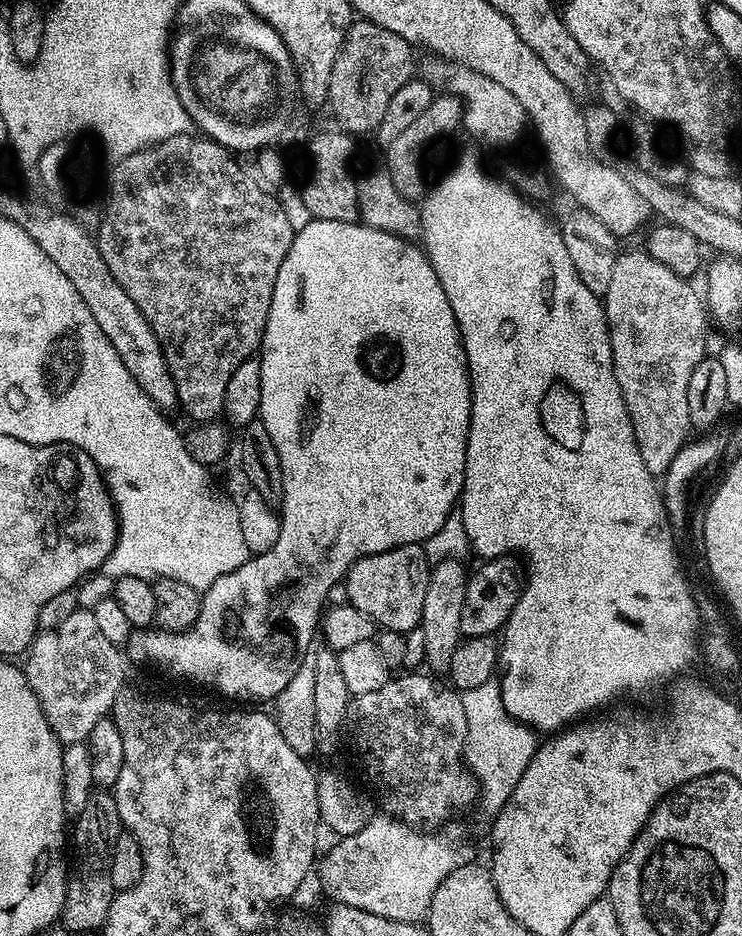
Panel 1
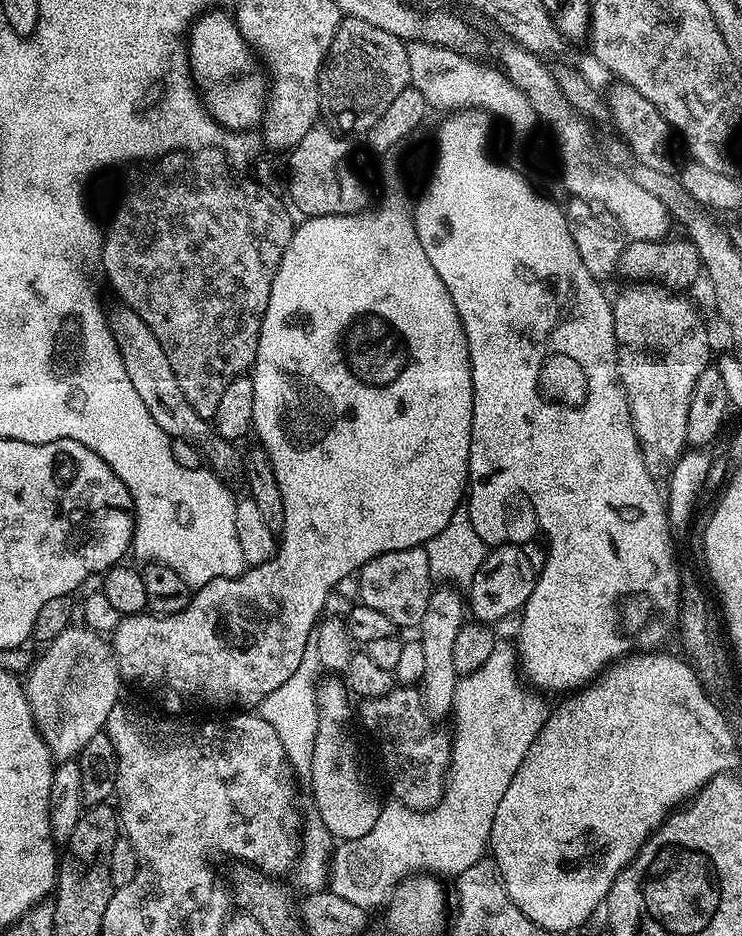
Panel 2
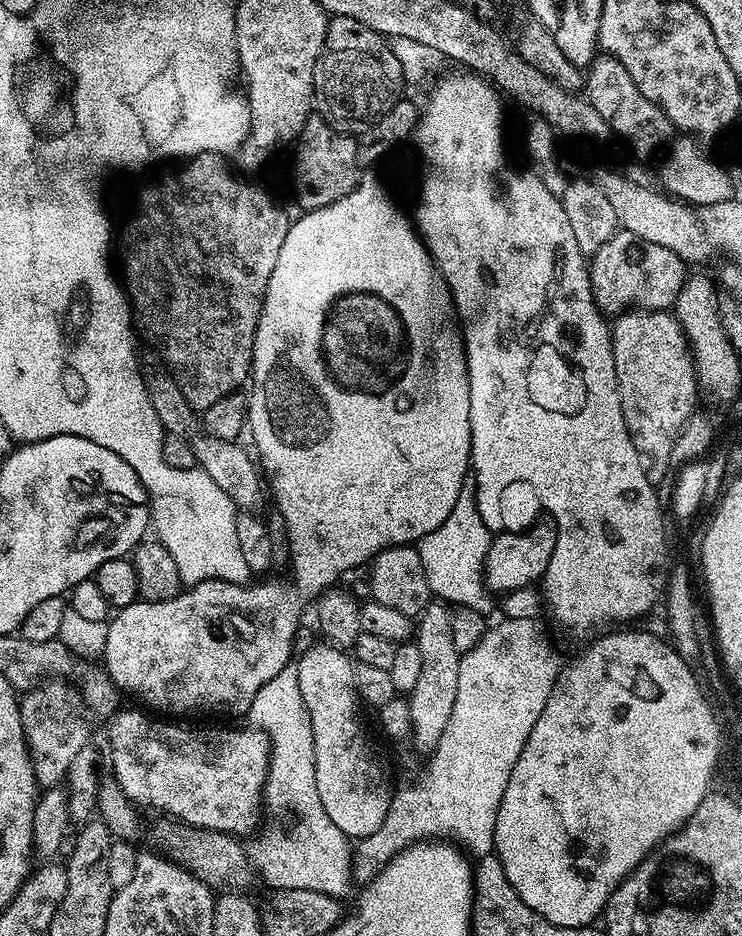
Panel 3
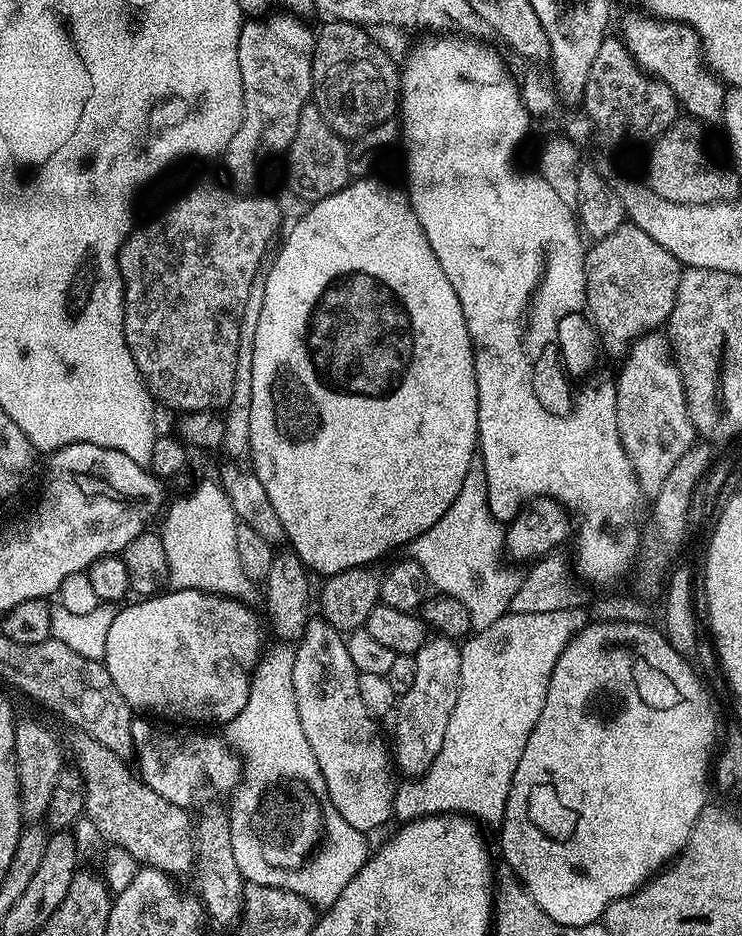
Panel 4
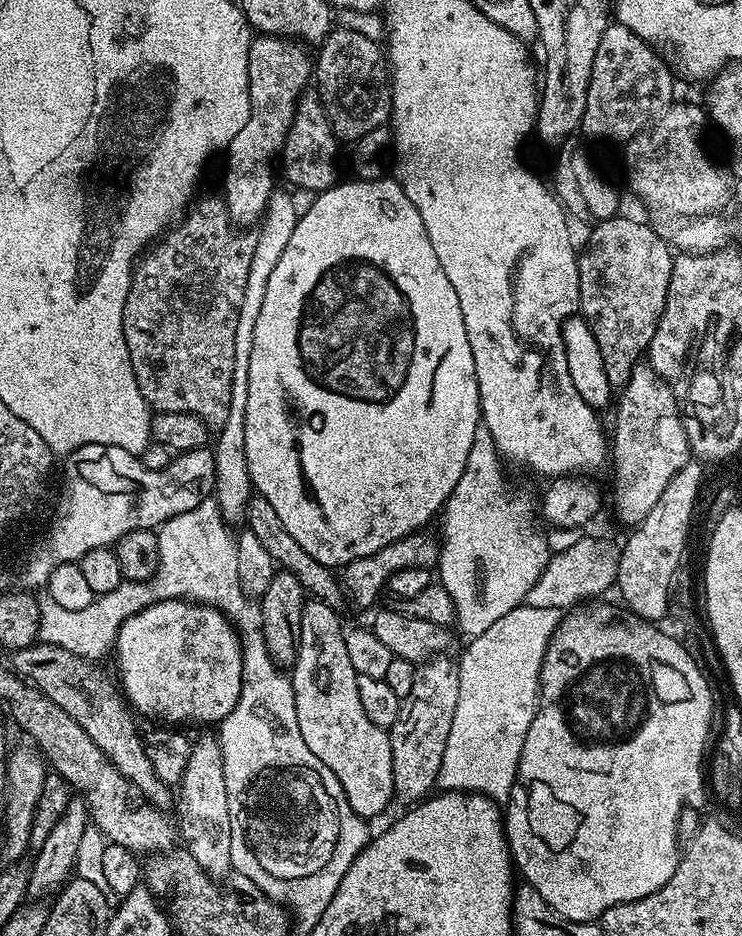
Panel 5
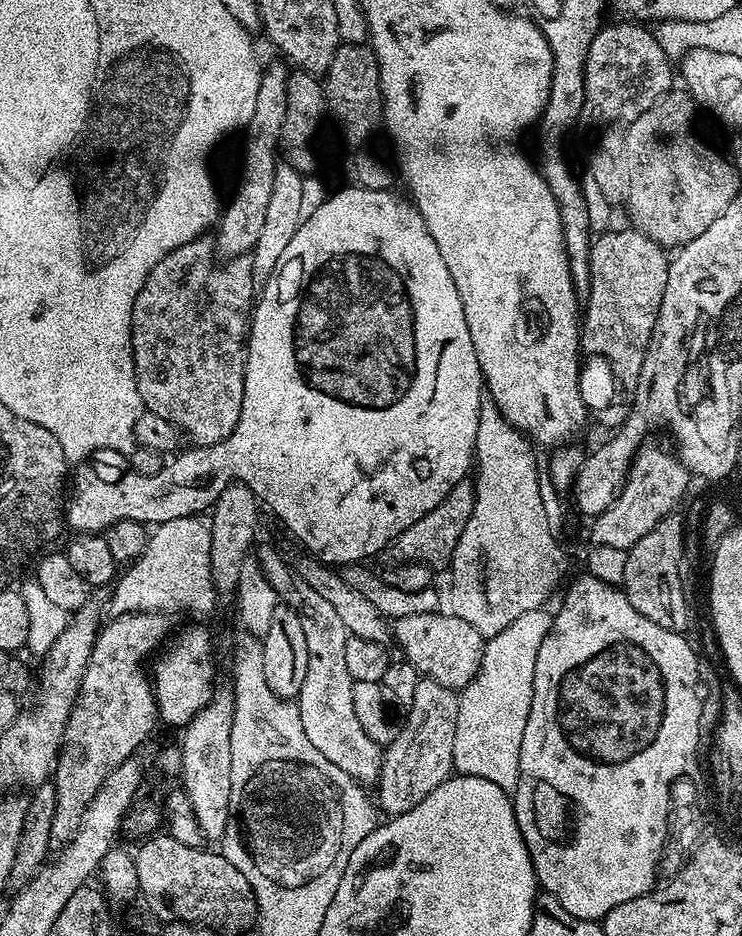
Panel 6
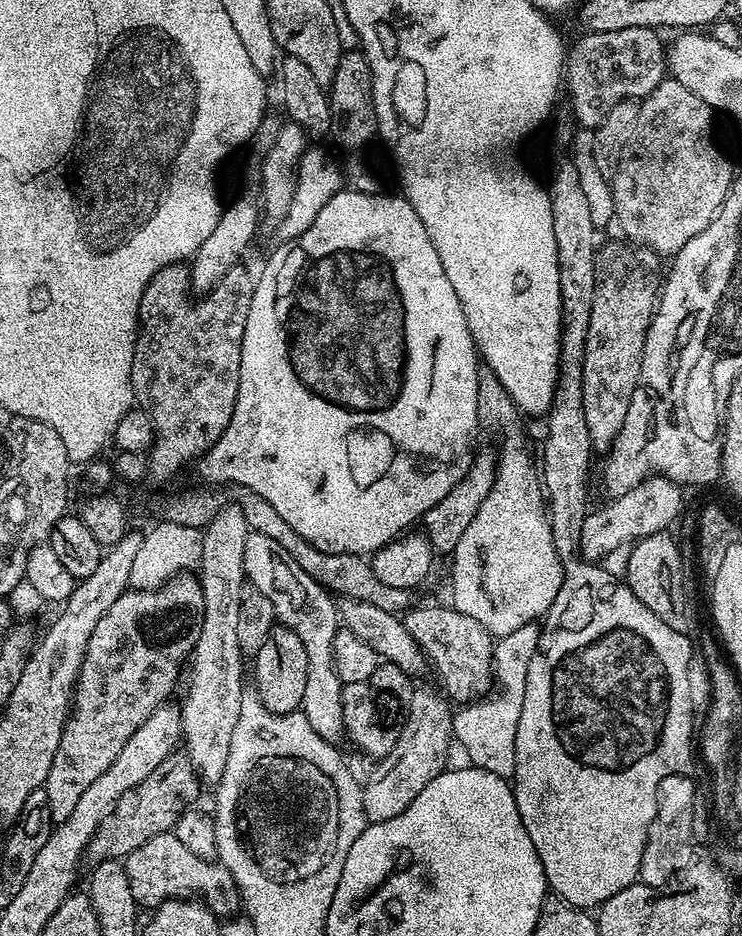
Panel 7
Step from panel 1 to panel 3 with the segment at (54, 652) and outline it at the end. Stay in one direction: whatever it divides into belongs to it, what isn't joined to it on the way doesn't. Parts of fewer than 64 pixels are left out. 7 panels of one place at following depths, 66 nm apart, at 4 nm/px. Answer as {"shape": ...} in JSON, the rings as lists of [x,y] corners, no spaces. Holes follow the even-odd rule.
{"shape":[[[48,678],[19,697],[22,730],[32,755],[36,783],[41,789],[61,785],[70,770],[70,762],[78,750],[89,747],[88,720],[84,717],[86,705],[81,693],[68,685],[64,678]]]}

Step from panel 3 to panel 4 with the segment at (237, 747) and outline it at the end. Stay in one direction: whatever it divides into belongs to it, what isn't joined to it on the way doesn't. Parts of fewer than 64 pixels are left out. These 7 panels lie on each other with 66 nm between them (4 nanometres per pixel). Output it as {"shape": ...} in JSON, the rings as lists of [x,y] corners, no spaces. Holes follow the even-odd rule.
{"shape":[[[136,718],[132,721],[132,750],[134,753],[135,771],[139,780],[150,790],[154,790],[162,798],[174,802],[179,808],[191,809],[196,795],[204,788],[204,783],[209,780],[216,788],[228,788],[232,790],[239,785],[242,779],[242,760],[234,751],[227,739],[216,736],[207,736],[204,730],[188,730],[192,732],[167,732],[164,728],[155,728],[147,719]]]}

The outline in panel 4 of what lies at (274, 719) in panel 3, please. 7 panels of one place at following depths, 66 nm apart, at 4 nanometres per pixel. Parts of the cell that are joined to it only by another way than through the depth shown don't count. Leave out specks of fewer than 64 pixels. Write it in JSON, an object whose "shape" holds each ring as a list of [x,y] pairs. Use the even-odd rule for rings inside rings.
{"shape":[[[276,656],[273,660],[261,659],[252,675],[250,694],[238,718],[226,726],[226,739],[246,763],[242,779],[231,793],[230,846],[234,846],[234,862],[249,884],[274,886],[306,898],[317,909],[327,910],[346,890],[350,878],[362,870],[370,855],[369,837],[354,830],[350,822],[338,814],[326,788],[326,778],[318,770],[318,758],[306,742],[302,718],[298,718],[298,702],[294,694],[294,662],[291,658]]]}

